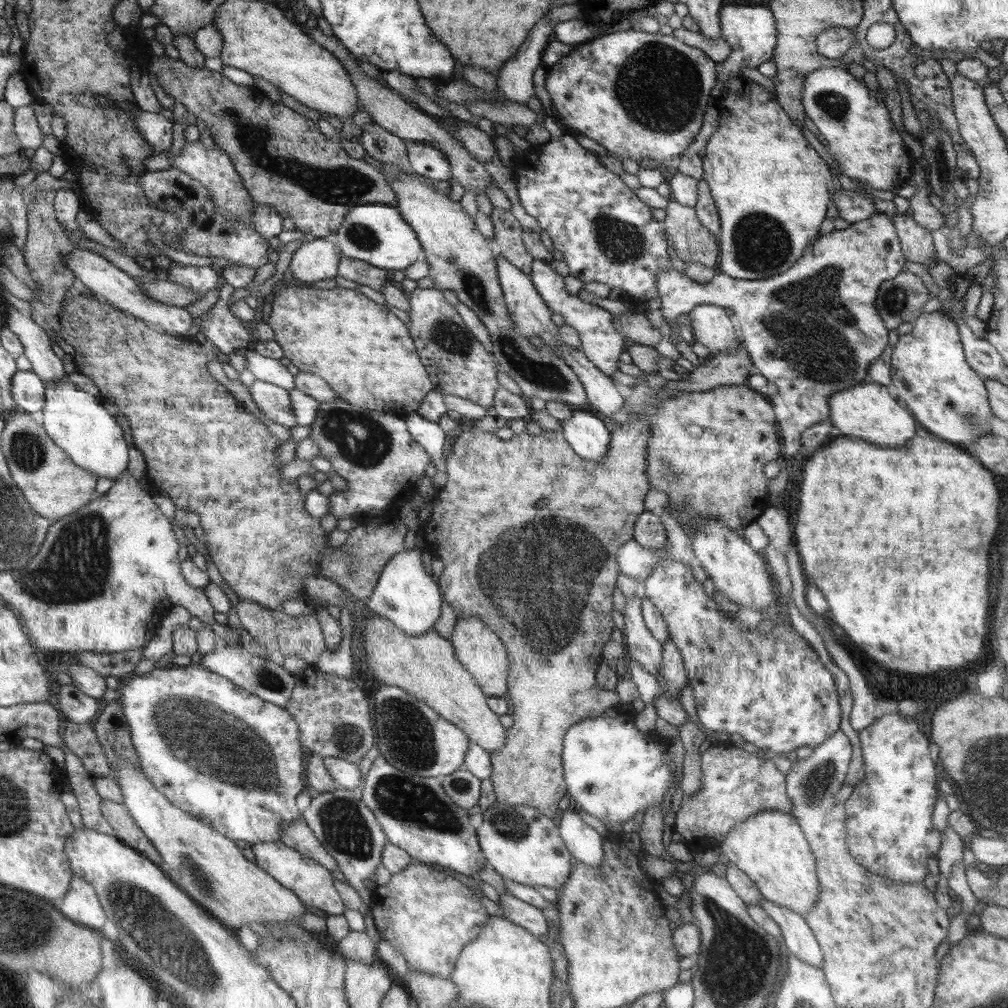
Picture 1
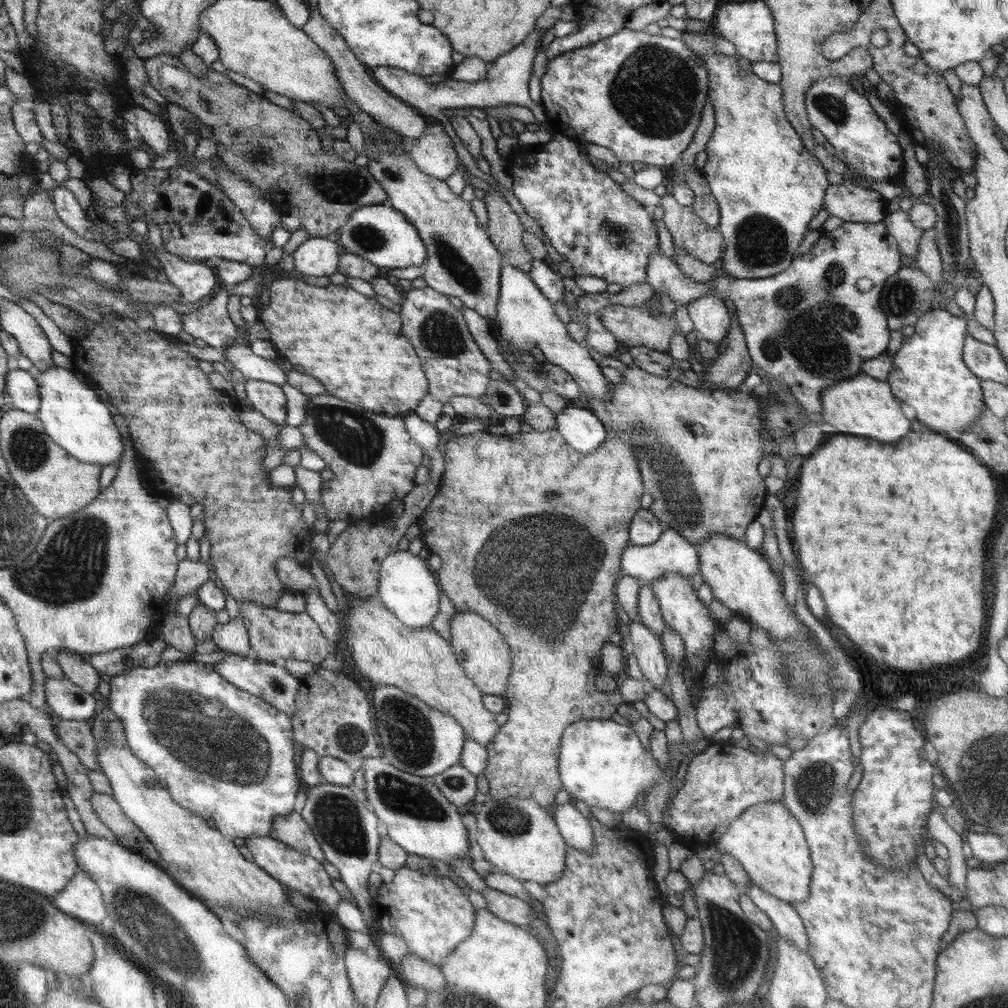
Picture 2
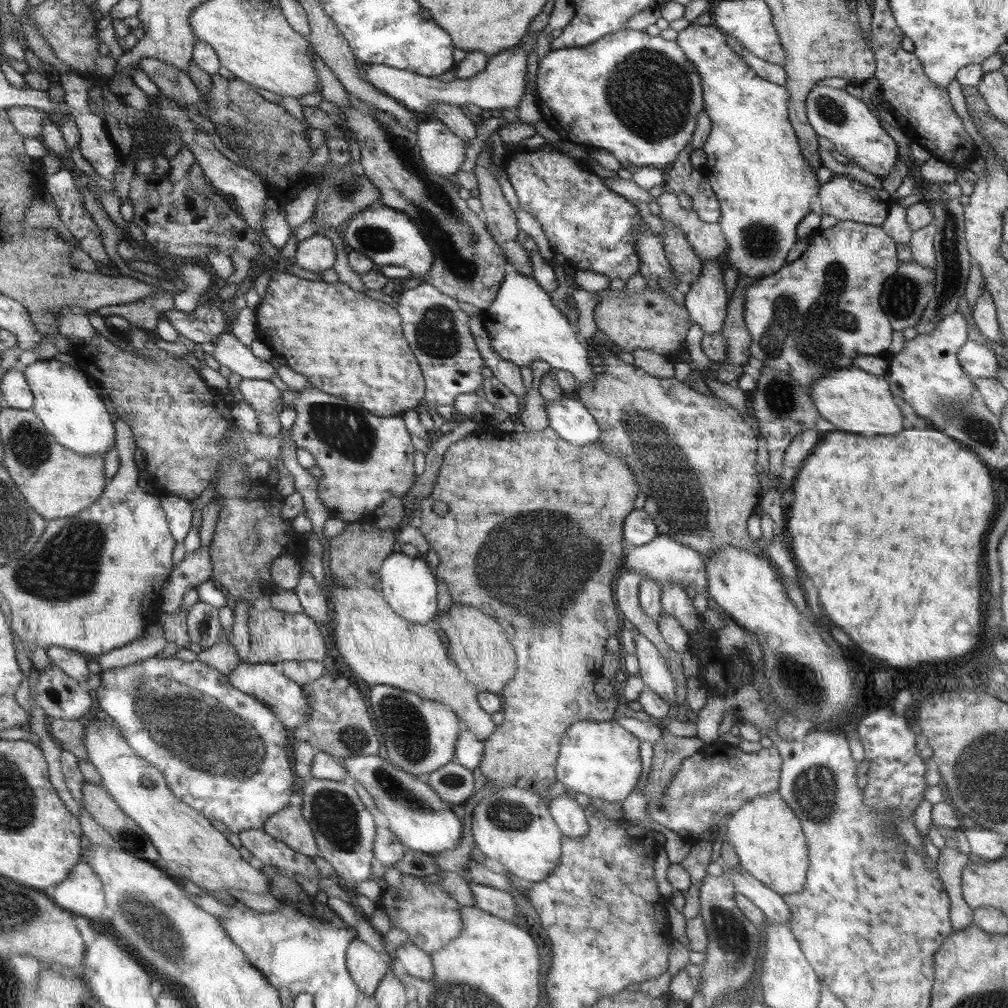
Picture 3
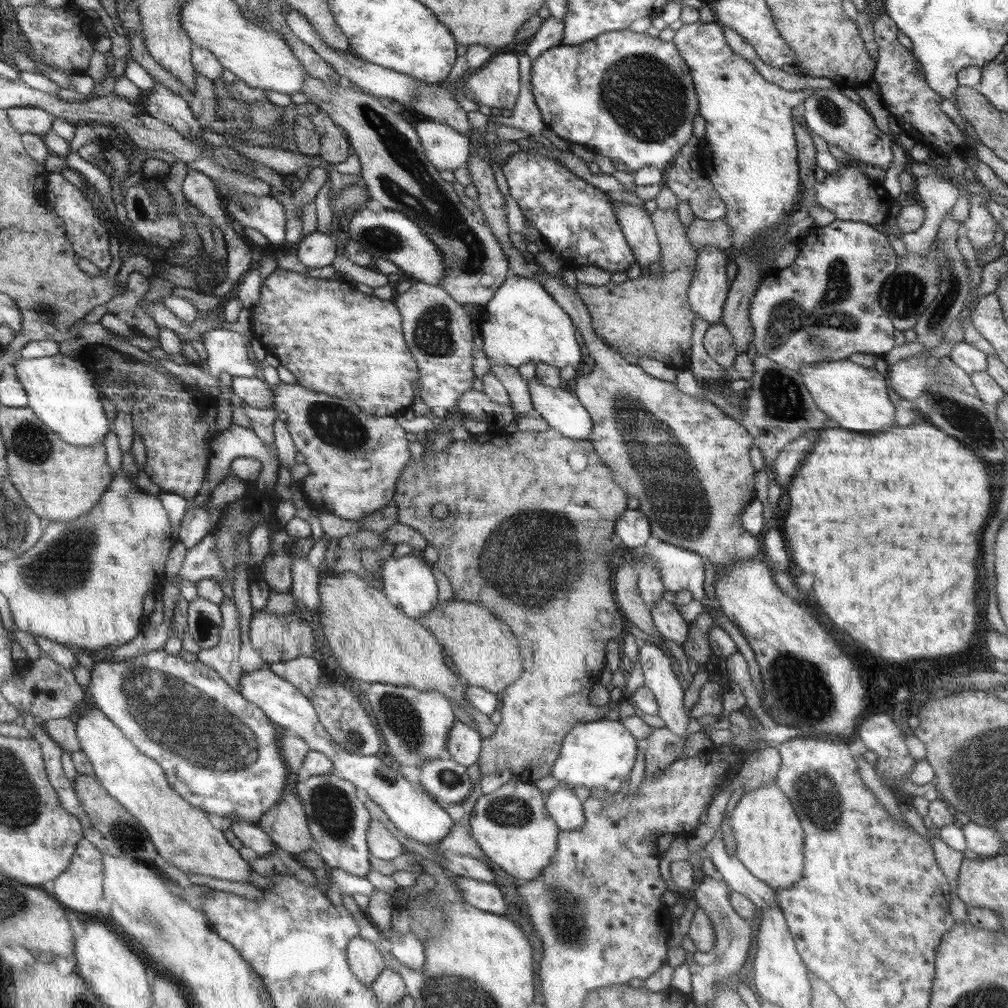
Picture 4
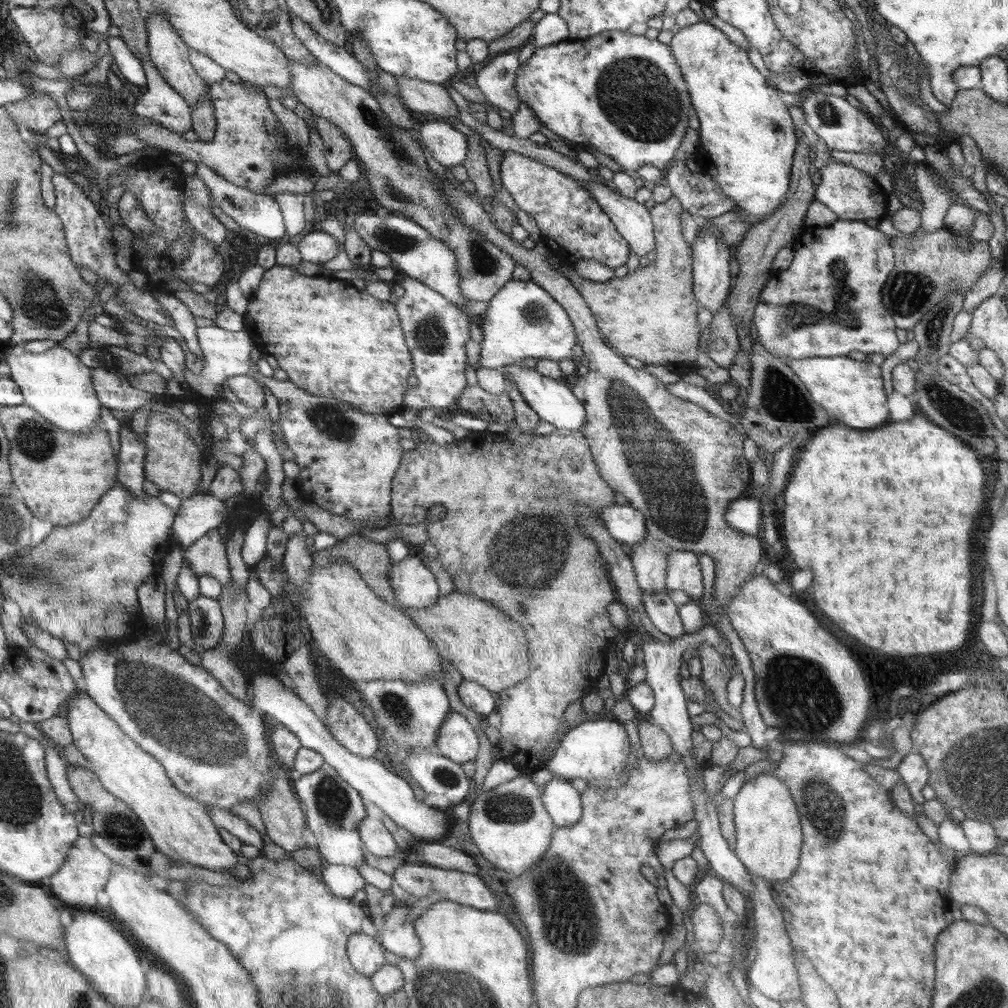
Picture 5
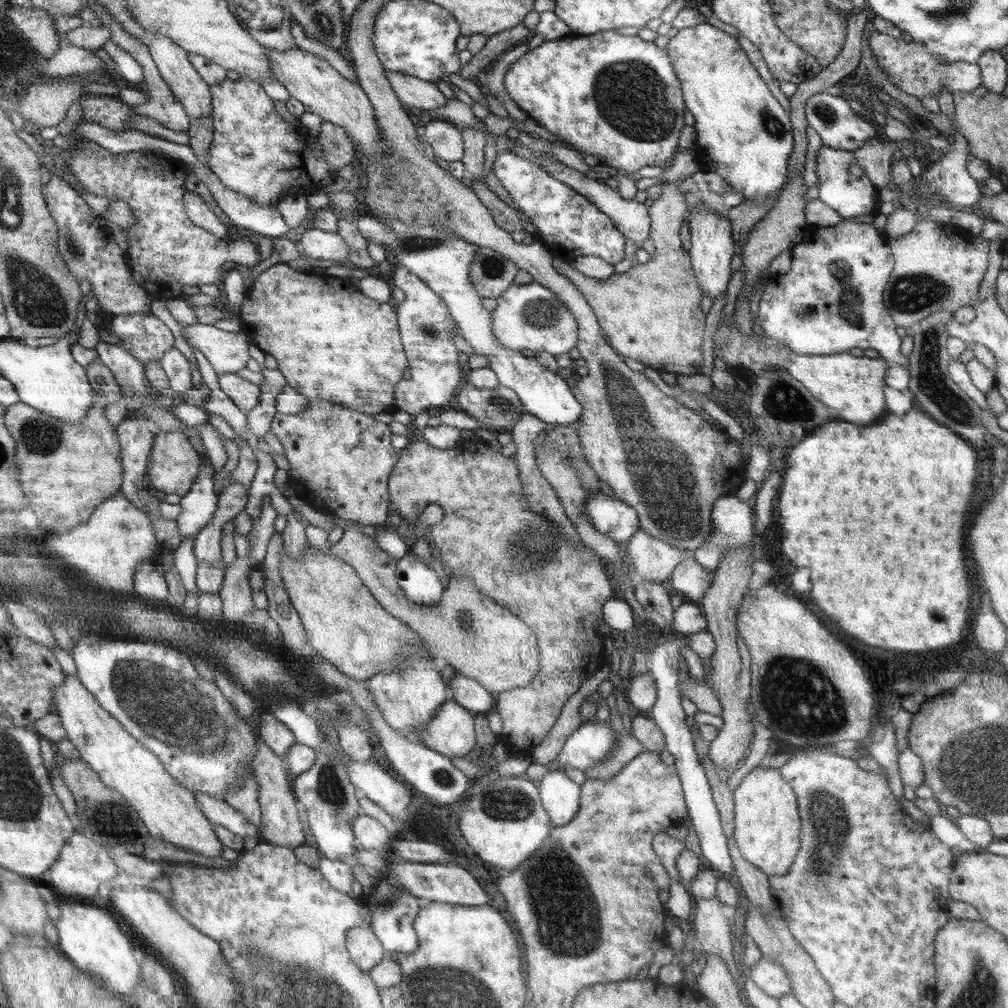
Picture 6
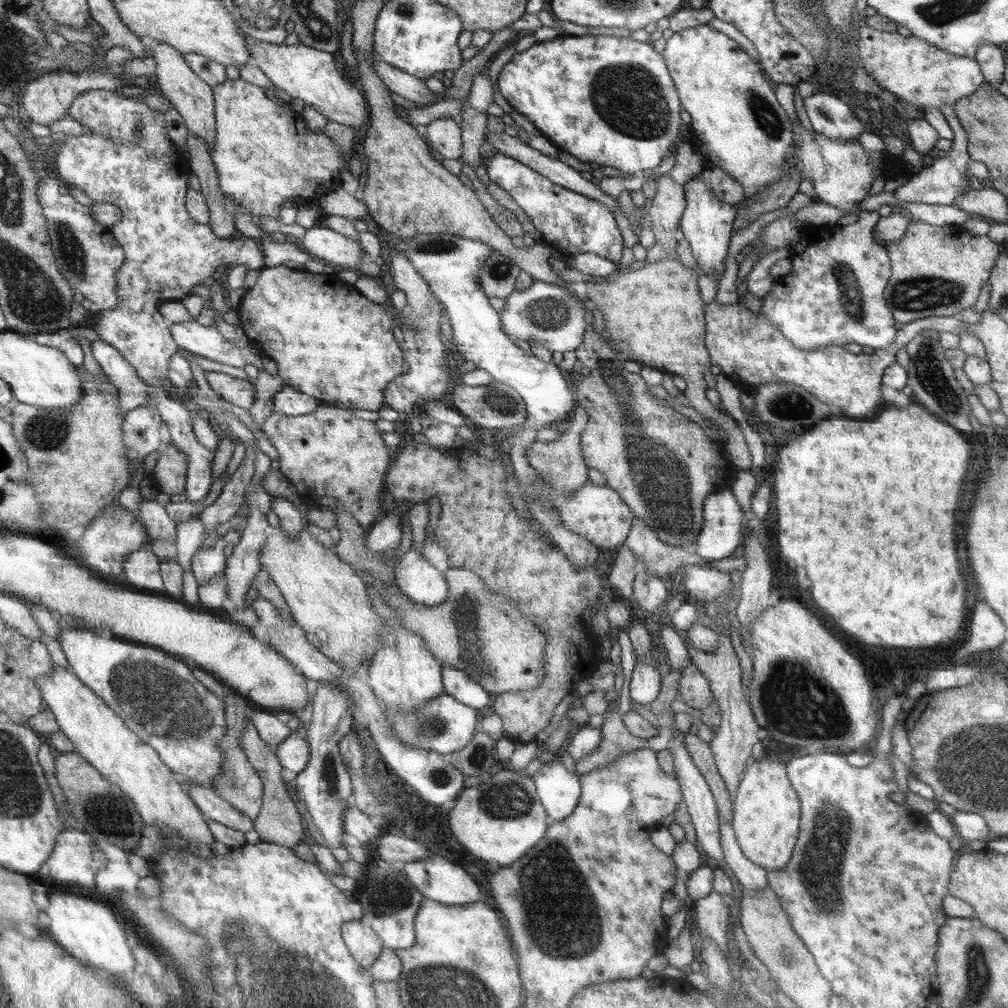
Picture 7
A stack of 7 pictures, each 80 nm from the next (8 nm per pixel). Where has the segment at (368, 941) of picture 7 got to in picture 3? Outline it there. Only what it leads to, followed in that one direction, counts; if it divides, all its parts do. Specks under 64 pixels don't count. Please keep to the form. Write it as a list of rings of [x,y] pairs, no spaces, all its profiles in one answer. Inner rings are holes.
[[[360,939],[353,940],[347,948],[347,967],[356,984],[366,996],[374,996],[384,975],[391,970],[390,963],[384,962],[378,952]]]

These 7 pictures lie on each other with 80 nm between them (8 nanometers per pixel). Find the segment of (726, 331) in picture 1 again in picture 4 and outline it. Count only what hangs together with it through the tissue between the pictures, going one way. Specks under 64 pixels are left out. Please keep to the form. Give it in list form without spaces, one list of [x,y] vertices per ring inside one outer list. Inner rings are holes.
[[[703,246],[697,249],[696,268],[690,283],[688,302],[696,317],[707,320],[709,324],[720,321],[723,316],[723,306],[729,291],[726,265],[728,258],[724,250],[717,246]]]

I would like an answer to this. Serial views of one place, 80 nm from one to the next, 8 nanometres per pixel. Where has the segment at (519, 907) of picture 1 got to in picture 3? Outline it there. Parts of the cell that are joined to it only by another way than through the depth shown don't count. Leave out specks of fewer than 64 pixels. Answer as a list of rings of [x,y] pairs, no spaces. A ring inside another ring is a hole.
[[[474,881],[469,883],[469,887],[474,900],[476,900],[476,907],[483,909],[484,912],[492,913],[494,916],[503,917],[504,920],[511,920],[513,923],[518,922],[516,901],[510,892]]]

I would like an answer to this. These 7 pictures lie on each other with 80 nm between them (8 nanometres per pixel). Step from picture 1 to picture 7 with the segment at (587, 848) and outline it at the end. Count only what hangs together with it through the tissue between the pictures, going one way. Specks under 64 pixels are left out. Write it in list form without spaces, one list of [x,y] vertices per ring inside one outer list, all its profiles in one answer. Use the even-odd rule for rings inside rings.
[[[549,757],[533,777],[539,799],[553,820],[560,822],[568,818],[581,795],[579,776],[568,771],[558,757]]]

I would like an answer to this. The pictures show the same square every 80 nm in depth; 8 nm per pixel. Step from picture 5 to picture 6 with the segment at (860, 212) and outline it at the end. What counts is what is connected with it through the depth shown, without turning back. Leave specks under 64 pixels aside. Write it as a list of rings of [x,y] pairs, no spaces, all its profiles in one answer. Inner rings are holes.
[[[823,144],[816,152],[816,174],[819,178],[819,199],[836,210],[844,219],[864,214],[875,216],[878,213],[879,204],[873,197],[877,189],[867,177],[866,171],[858,166],[852,152],[836,150]]]

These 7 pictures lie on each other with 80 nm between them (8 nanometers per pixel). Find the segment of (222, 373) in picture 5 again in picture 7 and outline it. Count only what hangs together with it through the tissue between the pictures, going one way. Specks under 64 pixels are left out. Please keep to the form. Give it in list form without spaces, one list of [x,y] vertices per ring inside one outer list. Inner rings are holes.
[[[192,320],[182,324],[170,323],[170,329],[179,347],[186,351],[233,367],[243,368],[246,364],[253,364],[259,372],[265,370],[262,357],[250,352],[250,346],[234,346],[214,326],[202,326]]]

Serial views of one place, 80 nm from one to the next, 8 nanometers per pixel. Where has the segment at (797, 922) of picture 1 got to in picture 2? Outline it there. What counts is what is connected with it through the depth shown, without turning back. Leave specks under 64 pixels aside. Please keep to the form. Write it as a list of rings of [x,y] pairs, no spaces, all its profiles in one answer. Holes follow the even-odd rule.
[[[752,880],[745,894],[760,910],[766,913],[779,935],[792,941],[800,950],[808,948],[803,920],[789,902],[776,898]]]

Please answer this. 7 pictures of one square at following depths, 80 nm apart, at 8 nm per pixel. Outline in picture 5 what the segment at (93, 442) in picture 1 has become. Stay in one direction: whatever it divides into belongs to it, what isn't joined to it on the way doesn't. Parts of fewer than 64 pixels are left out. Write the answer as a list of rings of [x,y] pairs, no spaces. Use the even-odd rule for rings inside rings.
[[[61,343],[41,353],[32,353],[26,347],[2,345],[1,360],[10,366],[10,376],[23,393],[23,403],[58,428],[81,435],[100,424],[102,413],[92,388],[90,367]]]

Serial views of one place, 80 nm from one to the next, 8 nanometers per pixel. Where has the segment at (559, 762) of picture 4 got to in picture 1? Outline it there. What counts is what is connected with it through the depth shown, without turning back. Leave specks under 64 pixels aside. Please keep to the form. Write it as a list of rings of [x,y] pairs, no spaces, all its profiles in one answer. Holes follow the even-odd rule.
[[[613,712],[594,719],[576,723],[568,730],[562,754],[567,781],[568,794],[577,802],[578,810],[603,818],[614,826],[612,831],[619,831],[624,822],[634,818],[638,812],[662,804],[664,794],[675,777],[675,764],[671,757],[666,757],[667,742],[657,732],[644,734],[634,725],[632,715]]]

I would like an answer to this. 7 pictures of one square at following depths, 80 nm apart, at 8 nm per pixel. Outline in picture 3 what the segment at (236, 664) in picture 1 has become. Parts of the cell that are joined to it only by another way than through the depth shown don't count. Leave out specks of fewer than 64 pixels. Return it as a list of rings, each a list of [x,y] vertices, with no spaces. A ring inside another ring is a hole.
[[[241,663],[230,673],[228,678],[233,685],[240,691],[248,693],[248,696],[254,696],[268,706],[268,709],[275,712],[276,717],[286,724],[290,731],[294,731],[304,722],[310,719],[311,709],[307,704],[307,699],[303,693],[303,687],[296,684],[286,674],[276,671],[274,664],[257,663],[249,665]]]

